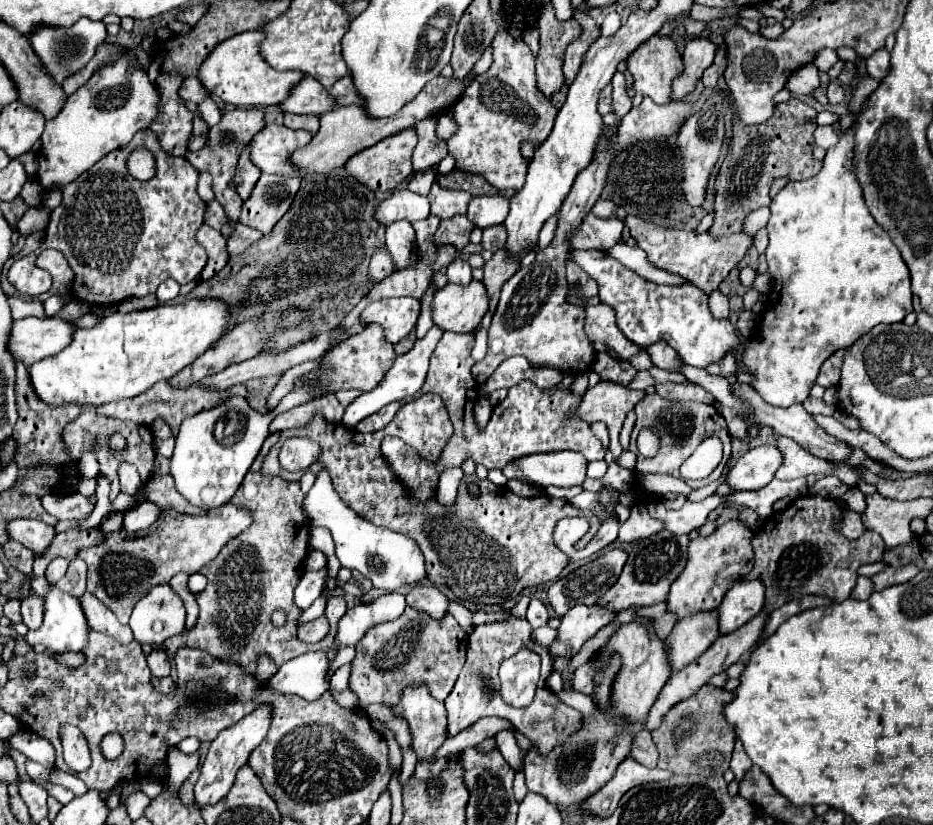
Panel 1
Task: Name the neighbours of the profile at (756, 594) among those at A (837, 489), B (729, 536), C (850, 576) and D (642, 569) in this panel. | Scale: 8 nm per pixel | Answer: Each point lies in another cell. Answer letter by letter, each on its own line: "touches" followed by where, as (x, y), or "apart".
A: apart
B: touches (727, 590)
C: touches (764, 588)
D: apart

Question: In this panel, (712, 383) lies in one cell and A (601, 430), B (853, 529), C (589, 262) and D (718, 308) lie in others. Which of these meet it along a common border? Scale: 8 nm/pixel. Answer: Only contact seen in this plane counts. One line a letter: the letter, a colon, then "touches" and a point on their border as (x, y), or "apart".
A: apart
B: apart
C: touches (694, 366)
D: apart

